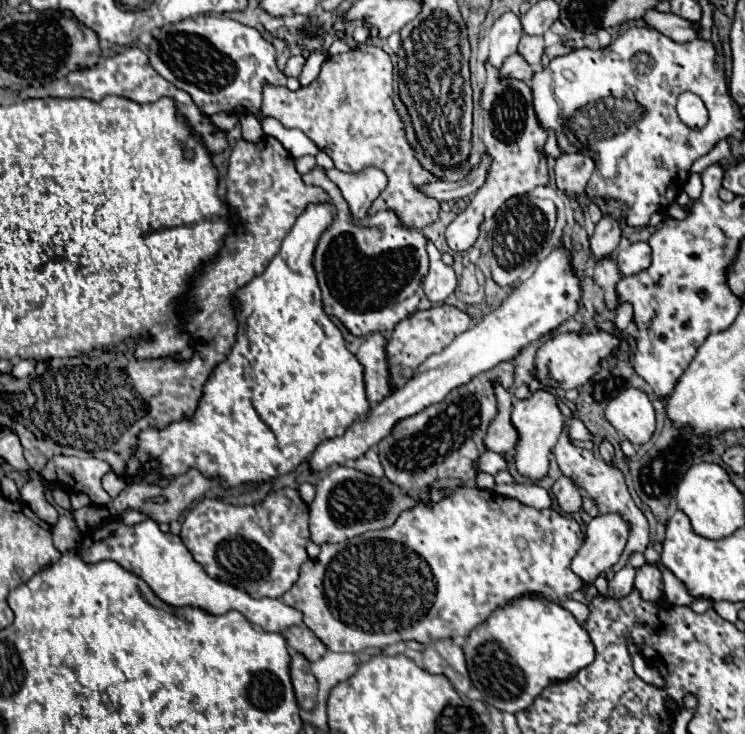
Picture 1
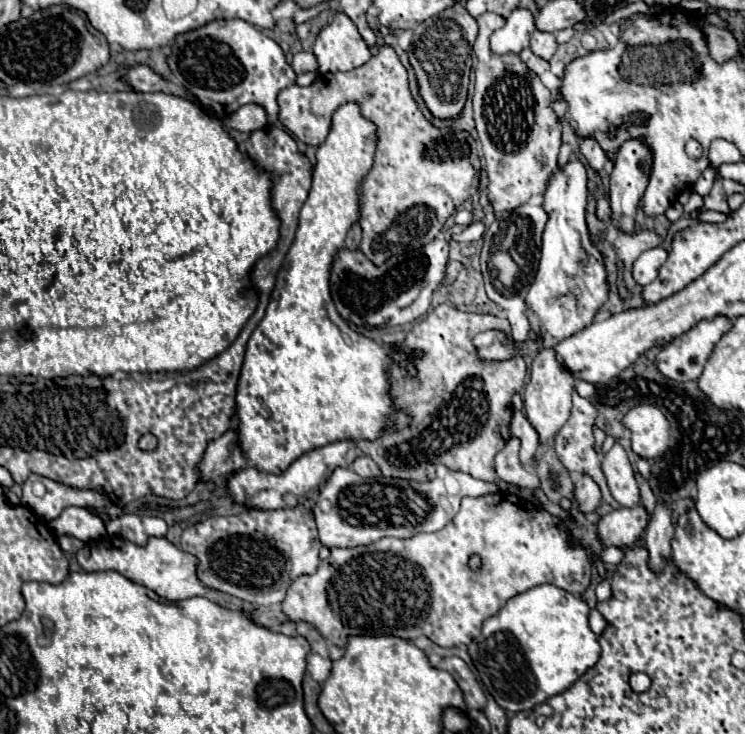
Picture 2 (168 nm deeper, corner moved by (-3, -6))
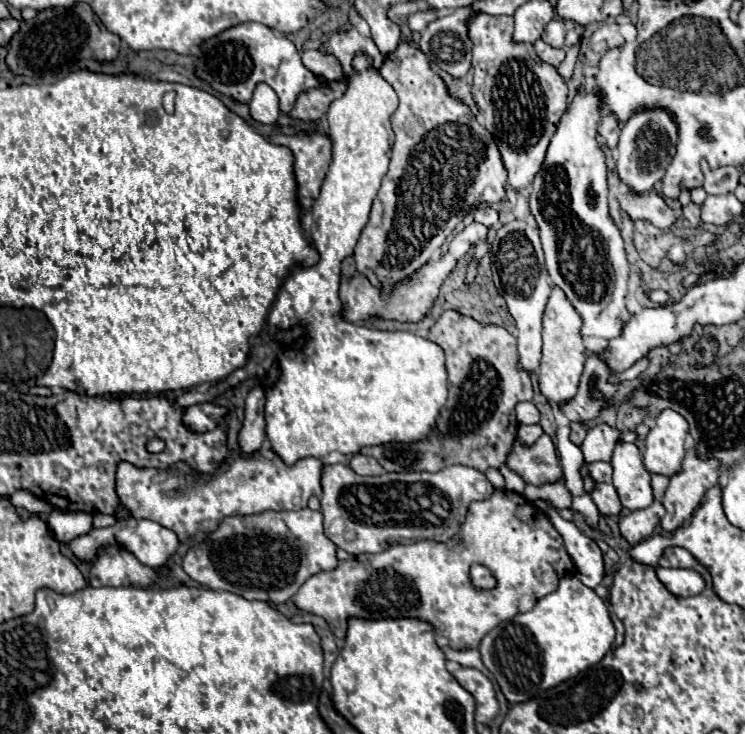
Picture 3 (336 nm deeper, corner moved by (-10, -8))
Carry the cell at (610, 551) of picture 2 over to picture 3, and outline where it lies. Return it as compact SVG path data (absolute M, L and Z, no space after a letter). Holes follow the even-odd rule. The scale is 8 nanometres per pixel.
M582 495L582 497L574 497L574 511L580 513L584 517L584 521L592 527L592 529L598 529L598 519L600 519L600 513L594 505L594 501L588 497L588 495Z

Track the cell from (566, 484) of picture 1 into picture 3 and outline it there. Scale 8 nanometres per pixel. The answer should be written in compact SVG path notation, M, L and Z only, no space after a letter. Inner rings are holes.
M596 483L590 497L594 499L594 503L602 515L618 515L622 511L620 499L618 499L612 483Z

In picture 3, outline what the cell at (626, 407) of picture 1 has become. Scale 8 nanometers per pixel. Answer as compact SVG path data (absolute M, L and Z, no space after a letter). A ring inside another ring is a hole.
M664 409L656 417L656 425L648 431L646 437L646 451L642 455L646 469L650 473L660 473L666 477L680 471L686 435L686 419L672 409Z

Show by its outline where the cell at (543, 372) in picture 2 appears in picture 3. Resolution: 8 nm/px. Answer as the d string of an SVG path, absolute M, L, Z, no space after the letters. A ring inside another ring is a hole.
M558 287L552 289L546 311L544 311L542 339L544 339L542 361L538 367L540 393L546 397L548 403L554 403L554 405L568 403L576 397L586 355L584 355L584 345L582 345L582 335L580 335L580 315L568 303L566 295Z

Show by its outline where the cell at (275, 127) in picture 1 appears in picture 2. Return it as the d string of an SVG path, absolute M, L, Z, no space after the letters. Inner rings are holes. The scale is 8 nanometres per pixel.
M231 19L231 21L211 21L205 27L199 27L195 31L179 35L171 45L171 55L167 59L169 69L177 83L181 83L185 89L189 89L199 103L211 111L219 119L227 119L233 111L237 111L245 103L259 103L265 107L269 115L269 123L277 123L277 93L289 85L295 83L295 71L287 63L283 49L267 35L263 35L255 25L243 21L243 19Z

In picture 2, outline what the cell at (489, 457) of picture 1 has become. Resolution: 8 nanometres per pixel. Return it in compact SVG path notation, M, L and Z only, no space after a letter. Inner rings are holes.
M511 437L505 445L505 449L495 457L495 471L497 477L511 483L511 485L519 485L525 489L539 489L541 481L539 475L535 471L527 471L521 463L519 463L519 441L517 437Z

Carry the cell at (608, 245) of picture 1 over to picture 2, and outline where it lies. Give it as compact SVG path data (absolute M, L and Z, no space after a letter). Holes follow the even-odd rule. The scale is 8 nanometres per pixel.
M625 141L625 145L621 145L621 149L617 151L617 157L613 161L613 171L611 171L609 201L611 201L611 211L613 211L613 223L623 231L633 229L639 199L643 197L649 183L651 165L653 165L653 153L649 145L645 145L645 141Z

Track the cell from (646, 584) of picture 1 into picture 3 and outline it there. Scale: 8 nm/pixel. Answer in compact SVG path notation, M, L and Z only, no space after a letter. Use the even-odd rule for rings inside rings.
M690 451L682 461L682 469L670 477L668 489L662 497L666 515L660 519L660 527L666 533L674 533L688 517L692 517L704 491L716 485L718 477L720 463L712 463L712 459L702 461L694 451Z

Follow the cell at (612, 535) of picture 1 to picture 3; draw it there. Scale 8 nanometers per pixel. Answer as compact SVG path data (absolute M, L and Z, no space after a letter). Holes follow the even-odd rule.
M654 501L646 509L632 511L632 513L628 513L620 519L620 535L630 545L638 545L640 541L644 541L652 535L654 527L658 525L662 515L664 515L664 507L662 507L660 501Z

